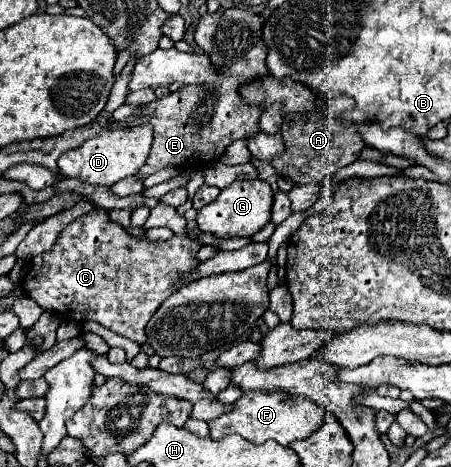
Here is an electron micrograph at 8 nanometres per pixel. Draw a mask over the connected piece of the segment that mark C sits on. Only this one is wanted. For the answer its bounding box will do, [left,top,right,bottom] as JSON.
[22,208,200,344]

